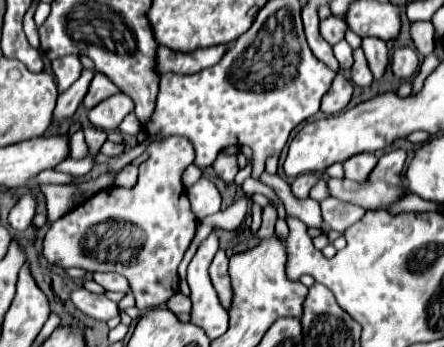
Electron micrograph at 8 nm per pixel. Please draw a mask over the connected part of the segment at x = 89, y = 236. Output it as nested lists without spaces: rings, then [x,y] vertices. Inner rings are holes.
[[[169,136],[167,140],[151,142],[147,152],[149,162],[153,162],[153,166],[147,164],[147,176],[141,176],[141,186],[135,186],[133,190],[119,190],[117,186],[113,186],[95,192],[75,210],[67,212],[63,218],[51,224],[51,228],[43,238],[43,258],[53,266],[65,270],[85,268],[89,272],[117,272],[125,276],[127,282],[131,284],[131,294],[135,296],[137,308],[141,312],[163,306],[171,298],[171,294],[179,290],[177,266],[193,240],[197,224],[189,208],[189,200],[185,196],[185,186],[181,182],[183,170],[195,160],[195,150],[191,148],[191,142],[179,136]]]

